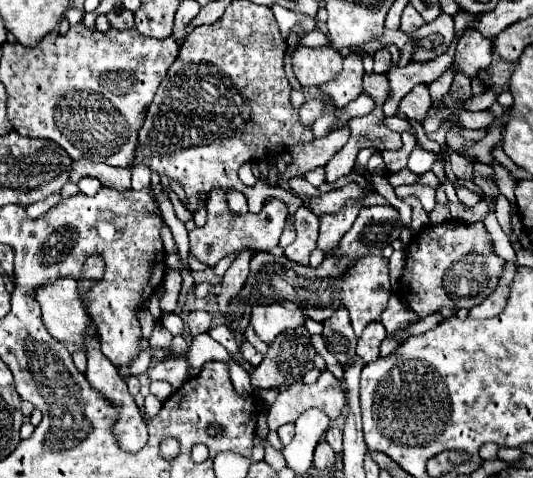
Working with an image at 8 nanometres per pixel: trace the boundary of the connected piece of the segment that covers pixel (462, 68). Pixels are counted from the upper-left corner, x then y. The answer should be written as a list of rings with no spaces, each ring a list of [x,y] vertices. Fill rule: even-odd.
[[[466,31],[456,45],[456,55],[452,61],[454,73],[464,73],[466,77],[476,77],[478,71],[488,69],[492,55],[490,39],[482,37],[478,31]]]

